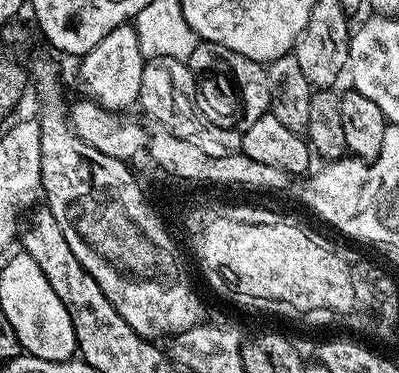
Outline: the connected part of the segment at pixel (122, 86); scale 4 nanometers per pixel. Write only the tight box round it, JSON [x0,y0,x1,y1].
[79,23,146,111]

